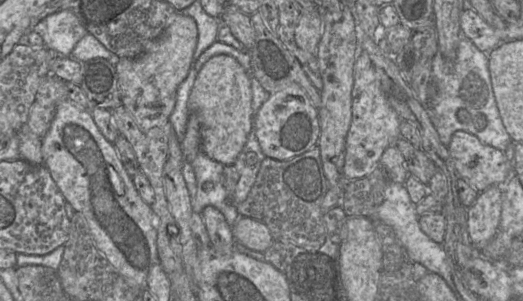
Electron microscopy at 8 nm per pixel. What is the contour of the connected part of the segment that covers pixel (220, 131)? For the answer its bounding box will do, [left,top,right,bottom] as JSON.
[188,55,252,166]

